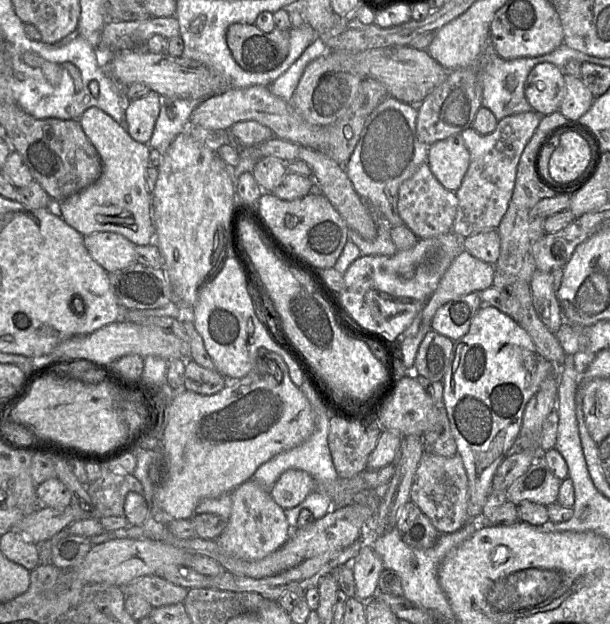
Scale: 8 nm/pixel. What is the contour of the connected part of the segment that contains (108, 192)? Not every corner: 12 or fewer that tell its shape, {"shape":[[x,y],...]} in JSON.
{"shape":[[96,107],[78,122],[102,173],[59,201],[82,236],[154,243],[148,145]]}

